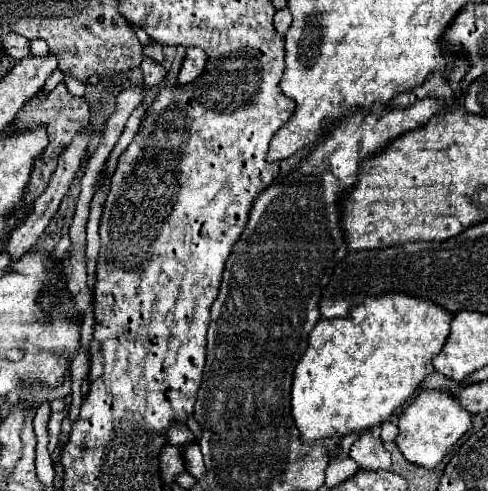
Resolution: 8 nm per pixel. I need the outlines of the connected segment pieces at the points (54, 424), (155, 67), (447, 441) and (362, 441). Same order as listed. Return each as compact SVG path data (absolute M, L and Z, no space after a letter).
M68 410L61 412L53 412L49 422L49 443L48 450L50 452L52 463L55 464L60 452L58 451L58 440L61 433L61 424L63 419L68 415Z
M144 58L140 68L144 72L144 88L152 88L152 86L160 84L164 80L164 76L166 76L166 70L160 64L156 64L154 60L150 60L150 58Z
M422 390L418 398L404 410L404 414L398 418L398 436L396 444L404 458L412 464L424 466L424 468L434 468L446 452L460 440L460 436L470 430L470 412L466 412L456 398L448 396L446 392L440 390Z
M370 432L360 436L352 444L350 458L356 460L356 464L362 470L388 470L390 468L390 452L384 448L382 440Z

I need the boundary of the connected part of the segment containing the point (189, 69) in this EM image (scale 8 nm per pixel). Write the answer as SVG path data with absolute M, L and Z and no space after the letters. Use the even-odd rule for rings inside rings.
M188 48L186 52L186 60L182 64L182 70L178 74L178 84L190 84L192 80L196 80L206 66L206 52L202 48Z

